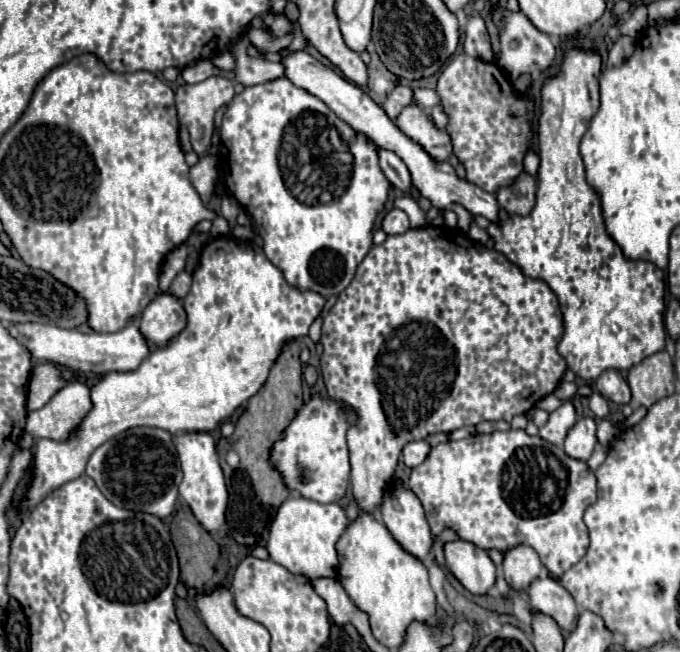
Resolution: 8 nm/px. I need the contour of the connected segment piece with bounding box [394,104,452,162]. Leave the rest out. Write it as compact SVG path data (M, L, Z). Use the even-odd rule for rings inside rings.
M418 104L406 106L394 124L402 130L402 134L412 138L412 142L420 144L432 160L444 162L452 154L450 136L444 130L438 130Z

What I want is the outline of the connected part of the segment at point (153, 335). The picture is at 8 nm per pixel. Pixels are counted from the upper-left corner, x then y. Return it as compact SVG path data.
M158 294L142 312L138 326L150 344L166 346L186 326L184 306L172 294Z

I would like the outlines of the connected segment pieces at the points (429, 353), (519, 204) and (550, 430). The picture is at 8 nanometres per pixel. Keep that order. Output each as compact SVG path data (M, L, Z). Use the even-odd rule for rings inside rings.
M446 224L442 226L422 226L422 228L410 228L408 232L400 236L386 236L386 240L378 246L372 246L372 250L366 254L362 264L358 266L352 282L344 292L338 294L338 300L330 308L330 312L324 316L322 324L322 346L324 354L320 358L320 370L326 384L326 392L330 398L344 402L348 408L358 410L358 422L348 430L348 448L350 448L350 466L352 466L352 494L362 514L372 514L380 508L380 502L386 494L386 490L392 484L394 470L398 466L400 452L404 444L412 440L424 440L430 434L436 432L452 432L462 426L476 426L482 420L506 420L510 422L516 414L526 414L530 408L534 408L546 394L552 394L556 386L560 384L564 372L566 372L566 360L558 352L558 342L564 334L564 320L562 310L558 306L556 294L550 290L548 284L542 280L532 280L522 270L512 264L504 254L500 254L494 248L486 248L478 242L474 242L466 232L460 228L450 228Z
M522 172L512 186L500 188L496 192L496 198L508 214L526 216L536 204L536 180L530 174Z
M568 400L550 414L550 420L540 428L540 438L544 438L546 442L552 442L556 446L562 446L568 430L574 424L576 424L576 412L574 412L572 402Z

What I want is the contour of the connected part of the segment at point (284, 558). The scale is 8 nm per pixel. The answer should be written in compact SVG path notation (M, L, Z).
M288 496L286 502L278 508L276 518L270 526L270 538L266 550L270 558L292 574L304 574L310 580L316 578L334 578L338 562L336 542L346 530L346 514L338 504L318 504L302 496Z

